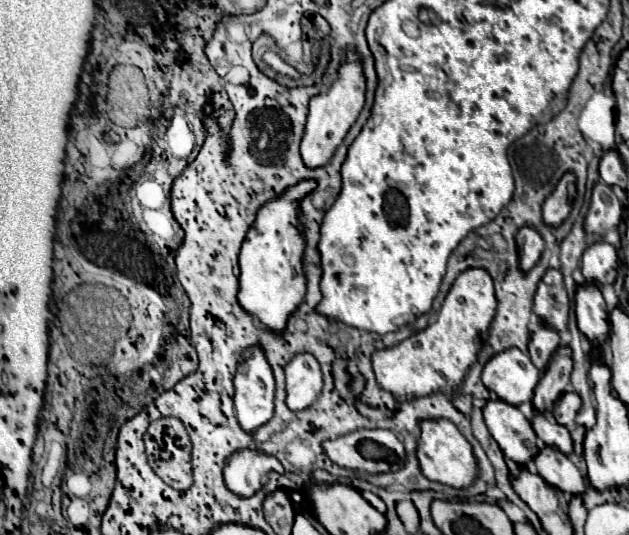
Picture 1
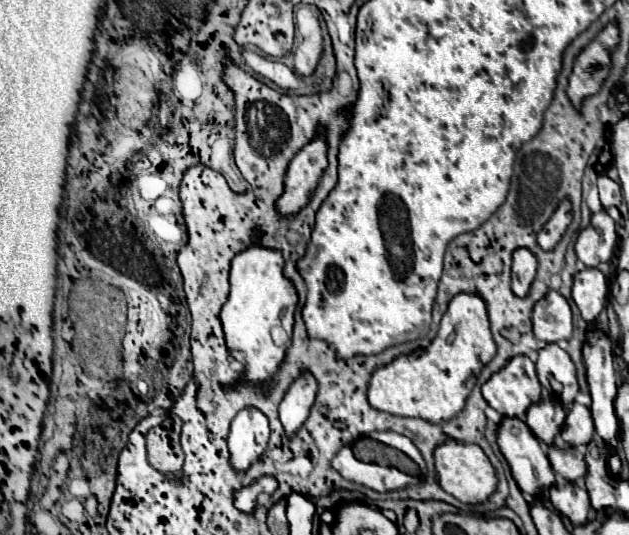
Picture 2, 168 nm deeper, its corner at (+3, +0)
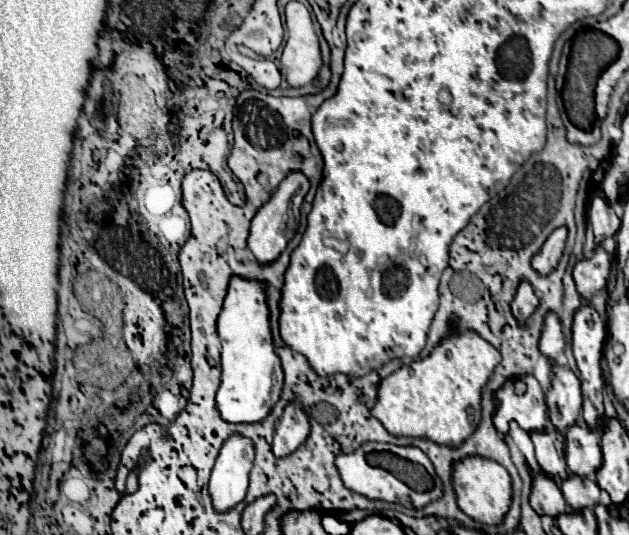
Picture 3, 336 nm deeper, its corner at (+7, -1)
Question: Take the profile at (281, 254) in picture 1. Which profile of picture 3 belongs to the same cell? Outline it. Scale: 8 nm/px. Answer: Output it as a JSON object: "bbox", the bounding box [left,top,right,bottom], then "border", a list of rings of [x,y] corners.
{"bbox":[217,276,283,424],"border":[[[233,276],[225,304],[217,320],[221,338],[221,384],[217,390],[217,410],[225,422],[255,424],[267,418],[281,396],[283,370],[273,348],[269,310],[265,304],[265,284]]]}

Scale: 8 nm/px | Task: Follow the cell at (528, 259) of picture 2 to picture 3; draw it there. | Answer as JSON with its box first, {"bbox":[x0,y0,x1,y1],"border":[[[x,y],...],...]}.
{"bbox":[511,282,539,326],"border":[[[521,282],[521,288],[519,288],[519,292],[517,292],[517,296],[515,296],[513,304],[511,304],[513,316],[515,316],[517,324],[525,326],[527,320],[537,310],[537,306],[539,306],[539,300],[533,296],[533,290],[531,290],[529,282]]]}

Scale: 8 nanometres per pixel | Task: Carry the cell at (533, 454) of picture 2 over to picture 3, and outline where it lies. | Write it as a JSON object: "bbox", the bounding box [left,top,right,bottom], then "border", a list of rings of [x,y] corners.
{"bbox":[531,474,567,518],"border":[[[533,474],[533,492],[531,492],[531,508],[539,516],[557,518],[567,512],[565,498],[553,480],[545,480],[541,474]]]}

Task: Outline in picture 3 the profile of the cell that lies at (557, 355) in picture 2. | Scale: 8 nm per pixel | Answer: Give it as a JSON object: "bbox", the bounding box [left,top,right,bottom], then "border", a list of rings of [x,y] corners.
{"bbox":[547,364,581,432],"border":[[[559,364],[551,366],[551,382],[553,388],[547,394],[549,418],[553,428],[565,432],[581,418],[581,382],[569,368],[563,368]]]}

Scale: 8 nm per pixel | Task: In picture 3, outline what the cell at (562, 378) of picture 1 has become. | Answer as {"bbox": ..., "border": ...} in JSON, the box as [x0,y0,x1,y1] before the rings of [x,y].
{"bbox":[531,430,567,478],"border":[[[557,430],[547,432],[531,432],[531,440],[535,446],[535,460],[541,472],[551,478],[567,478],[567,464],[565,464],[565,438]]]}

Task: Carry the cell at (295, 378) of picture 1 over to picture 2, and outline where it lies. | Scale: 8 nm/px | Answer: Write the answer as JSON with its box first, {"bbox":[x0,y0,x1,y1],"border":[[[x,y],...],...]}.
{"bbox":[279,371,317,437],"border":[[[303,371],[287,389],[281,405],[279,405],[279,419],[291,437],[301,423],[307,419],[309,409],[317,397],[317,381],[309,371]]]}

